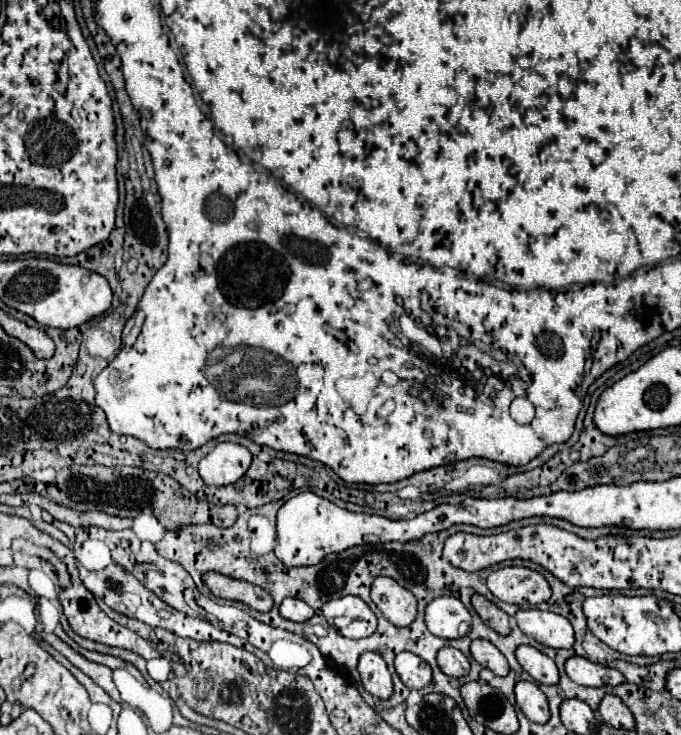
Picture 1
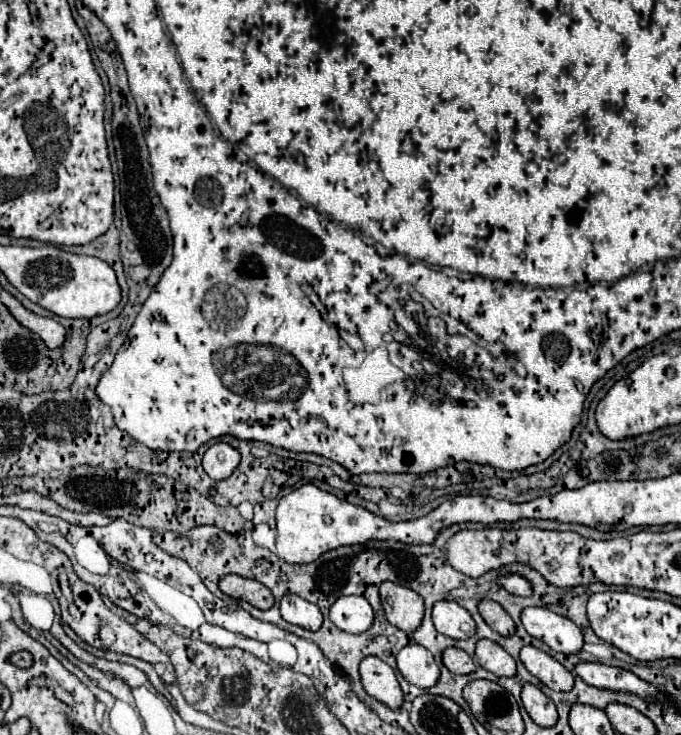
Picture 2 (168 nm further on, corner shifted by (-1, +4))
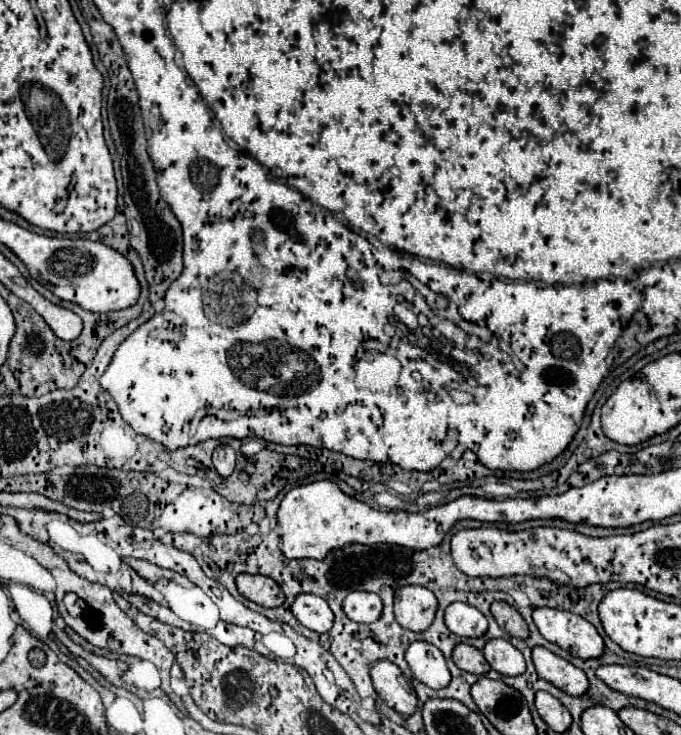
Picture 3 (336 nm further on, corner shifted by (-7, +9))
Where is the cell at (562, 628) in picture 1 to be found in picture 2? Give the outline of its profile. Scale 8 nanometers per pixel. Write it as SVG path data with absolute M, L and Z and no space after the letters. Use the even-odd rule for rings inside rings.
M525 607L521 611L521 623L531 637L541 639L553 651L579 653L583 647L581 629L571 619L543 607Z

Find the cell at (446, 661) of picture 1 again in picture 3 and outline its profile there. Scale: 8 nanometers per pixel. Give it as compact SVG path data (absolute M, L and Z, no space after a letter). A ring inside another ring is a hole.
M457 644L453 650L453 662L471 674L487 674L491 670L491 666L487 664L485 656L481 650L477 650L475 646L469 644Z

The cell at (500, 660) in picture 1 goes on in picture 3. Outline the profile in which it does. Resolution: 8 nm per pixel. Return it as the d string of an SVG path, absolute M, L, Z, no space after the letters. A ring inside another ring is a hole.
M493 638L485 644L483 654L493 670L497 670L503 676L519 676L525 670L523 654L503 638Z

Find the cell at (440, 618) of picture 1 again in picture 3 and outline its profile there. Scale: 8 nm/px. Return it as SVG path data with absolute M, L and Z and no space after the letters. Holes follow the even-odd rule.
M453 602L447 606L445 624L453 634L465 638L479 638L487 632L487 618L475 606L465 602Z

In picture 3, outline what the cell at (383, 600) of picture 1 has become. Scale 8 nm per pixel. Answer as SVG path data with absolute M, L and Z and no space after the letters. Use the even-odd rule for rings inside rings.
M403 586L395 592L395 618L401 628L423 632L437 612L437 598L423 586Z

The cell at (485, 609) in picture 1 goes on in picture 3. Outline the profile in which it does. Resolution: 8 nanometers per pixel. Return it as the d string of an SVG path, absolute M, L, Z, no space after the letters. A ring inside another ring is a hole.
M493 602L493 604L491 604L491 614L493 614L493 618L497 620L497 624L499 624L505 632L509 632L511 636L515 636L515 638L527 638L527 636L529 636L529 628L527 628L525 620L523 620L521 614L519 614L513 606L509 606L507 602Z

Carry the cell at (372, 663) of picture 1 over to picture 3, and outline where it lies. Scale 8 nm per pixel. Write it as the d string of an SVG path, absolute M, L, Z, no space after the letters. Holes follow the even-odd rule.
M389 660L377 662L377 666L373 666L371 670L371 678L373 678L373 686L377 694L383 698L383 702L389 708L405 716L411 716L415 712L417 702L419 702L417 694L393 662Z

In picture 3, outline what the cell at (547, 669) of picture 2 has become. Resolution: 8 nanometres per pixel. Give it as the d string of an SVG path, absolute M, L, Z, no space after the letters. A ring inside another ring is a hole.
M543 646L533 648L533 664L537 668L537 674L557 686L561 692L569 696L583 696L589 688L589 680L583 670L567 662L565 658L549 652Z

